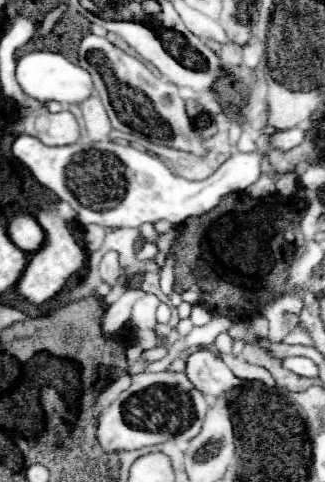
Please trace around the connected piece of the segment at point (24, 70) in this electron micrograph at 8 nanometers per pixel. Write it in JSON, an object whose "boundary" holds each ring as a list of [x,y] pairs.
{"boundary":[[[33,51],[23,55],[17,61],[17,81],[21,85],[21,89],[25,91],[25,95],[41,101],[41,103],[49,103],[49,101],[59,101],[59,103],[81,103],[87,97],[93,95],[93,81],[89,77],[89,73],[85,73],[85,69],[81,69],[79,65],[71,63],[65,55],[61,53],[51,53],[51,51]]]}

